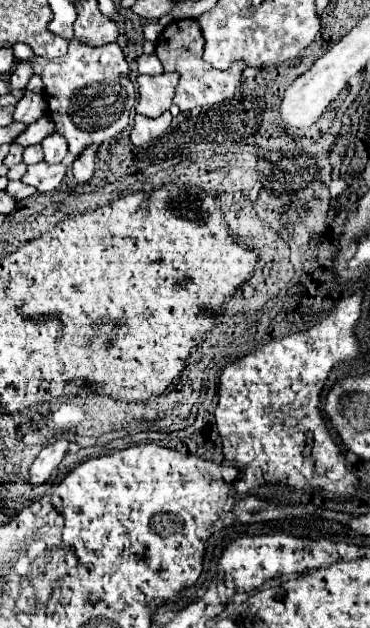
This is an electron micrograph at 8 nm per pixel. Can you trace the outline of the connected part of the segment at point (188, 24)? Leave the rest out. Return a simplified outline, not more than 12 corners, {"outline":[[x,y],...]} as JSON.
{"outline":[[195,19],[169,23],[157,39],[163,69],[179,73],[181,111],[239,95],[245,65],[203,61]]}

